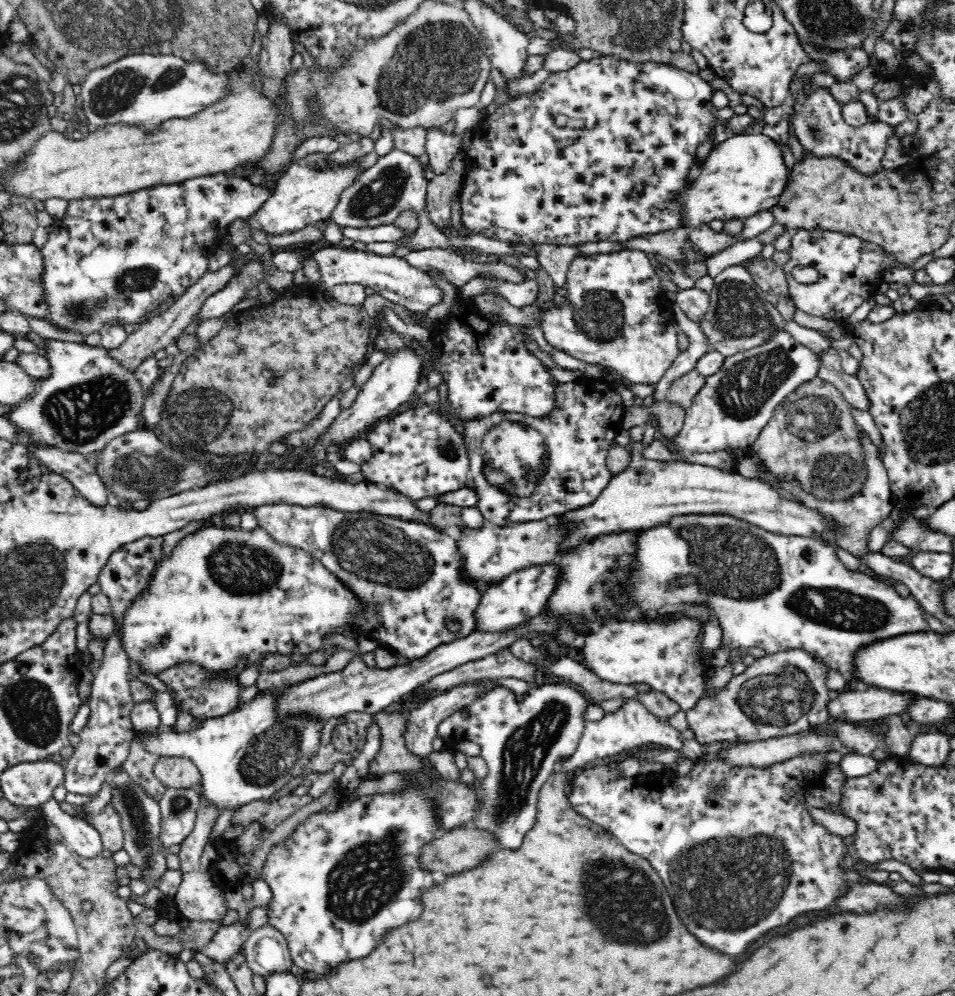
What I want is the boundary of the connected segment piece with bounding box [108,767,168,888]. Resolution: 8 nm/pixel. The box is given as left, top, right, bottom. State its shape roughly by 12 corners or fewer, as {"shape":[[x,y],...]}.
{"shape":[[126,769],[108,776],[123,849],[158,886],[168,872],[159,800]]}

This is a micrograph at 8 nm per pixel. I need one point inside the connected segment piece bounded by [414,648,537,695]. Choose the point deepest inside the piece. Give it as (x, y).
(505, 665)

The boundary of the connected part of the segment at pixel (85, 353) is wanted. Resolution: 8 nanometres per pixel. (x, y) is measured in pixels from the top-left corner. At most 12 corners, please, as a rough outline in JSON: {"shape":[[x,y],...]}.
{"shape":[[32,338],[48,376],[6,412],[29,448],[90,456],[150,388],[102,346]]}

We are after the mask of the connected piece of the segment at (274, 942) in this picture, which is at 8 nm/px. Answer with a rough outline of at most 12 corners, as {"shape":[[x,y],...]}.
{"shape":[[256,928],[243,945],[256,976],[292,973],[287,940]]}

